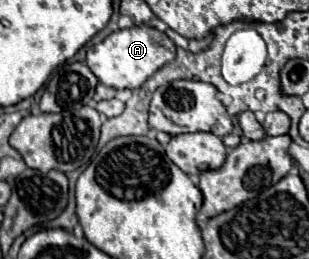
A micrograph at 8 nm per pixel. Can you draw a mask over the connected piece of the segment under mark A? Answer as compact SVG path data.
M130 27L110 33L102 43L88 49L86 65L106 87L122 89L138 89L154 71L162 65L170 63L176 57L176 45L162 33L152 27Z

